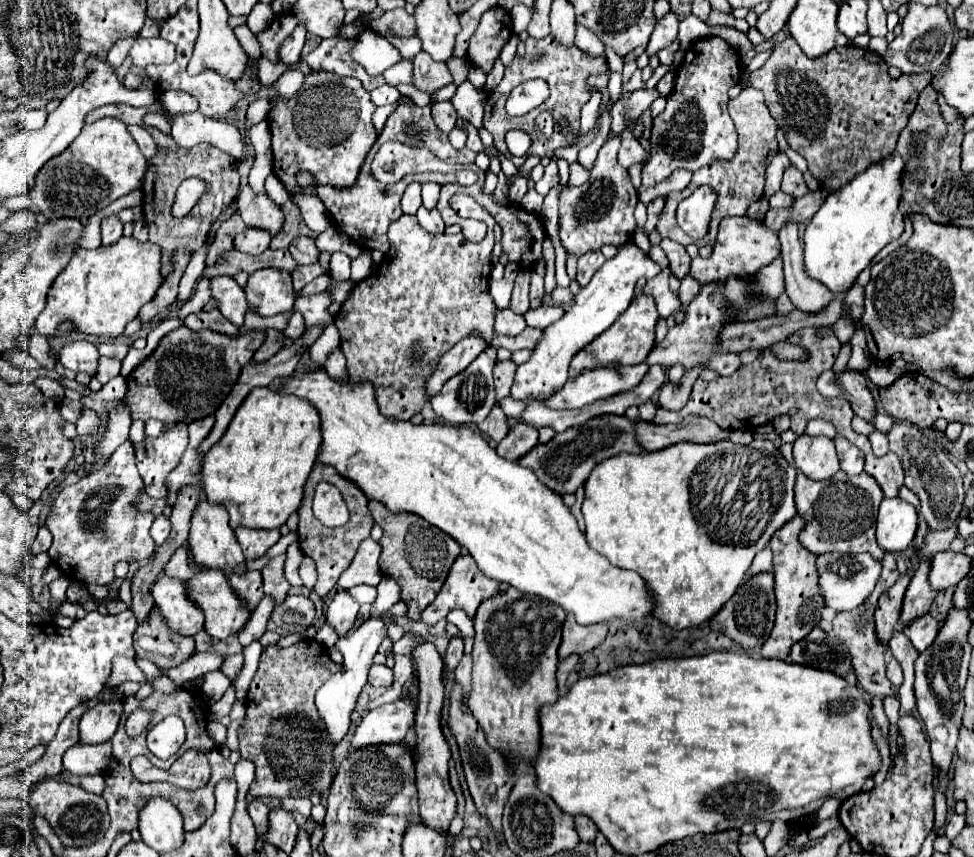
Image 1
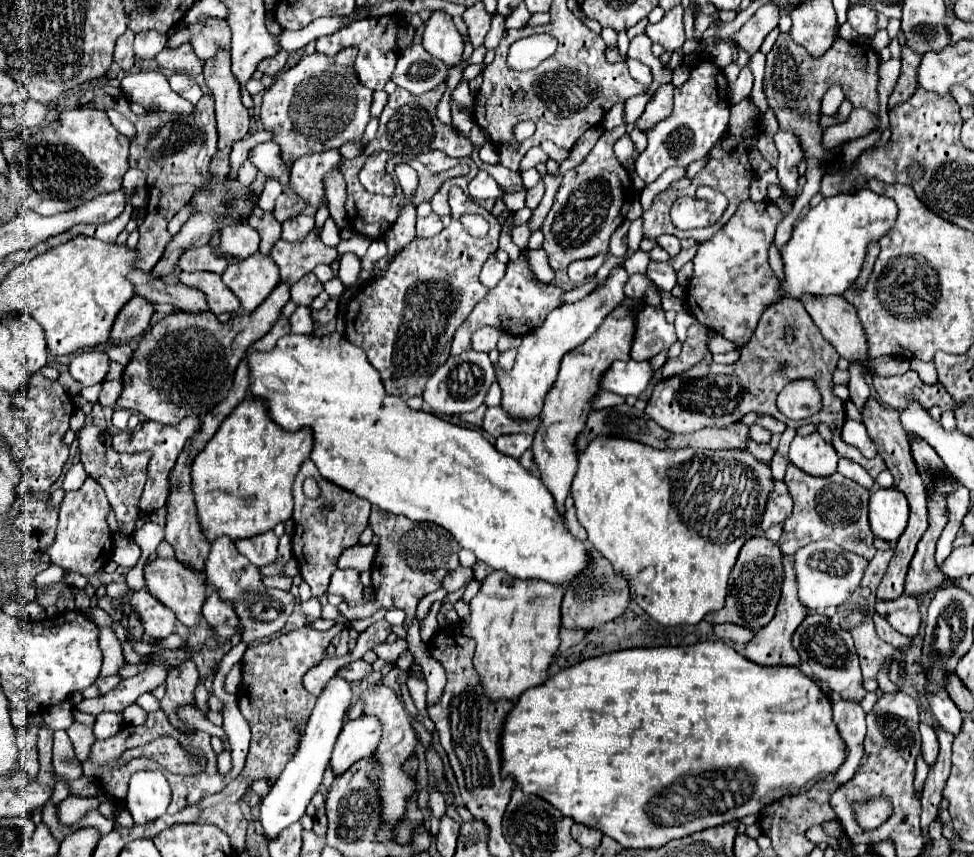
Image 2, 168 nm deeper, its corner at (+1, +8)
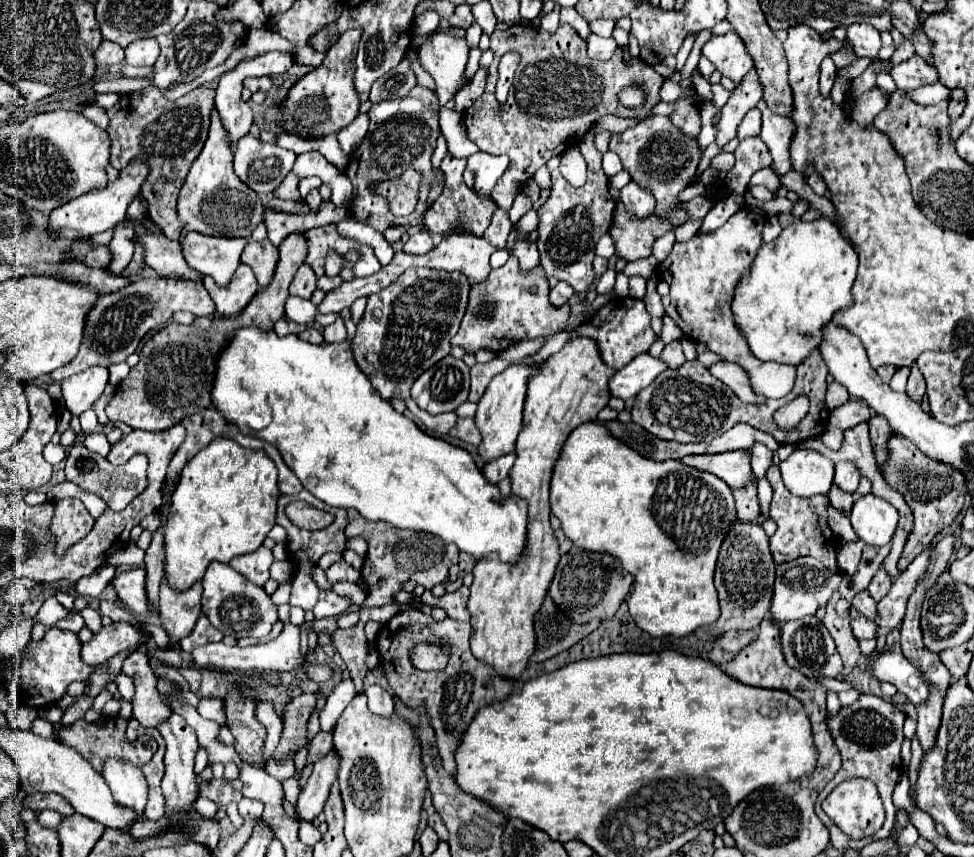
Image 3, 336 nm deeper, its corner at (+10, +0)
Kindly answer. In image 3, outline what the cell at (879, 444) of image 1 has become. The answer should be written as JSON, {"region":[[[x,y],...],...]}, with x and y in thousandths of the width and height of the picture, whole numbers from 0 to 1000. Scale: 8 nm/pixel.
{"region":[[[873,537],[858,539],[858,541],[856,541],[856,548],[858,548],[856,560],[860,562],[860,567],[862,567],[864,572],[869,572],[869,574],[877,574],[877,572],[881,569],[885,553],[883,553],[883,548],[879,546],[877,539],[873,539]]]}

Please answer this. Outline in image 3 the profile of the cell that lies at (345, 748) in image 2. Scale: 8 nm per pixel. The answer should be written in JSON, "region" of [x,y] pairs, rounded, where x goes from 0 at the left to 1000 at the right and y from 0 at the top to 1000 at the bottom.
{"region":[[[343,873],[322,891],[320,905],[310,919],[304,938],[308,957],[320,959],[331,947],[333,936],[339,926],[339,917],[347,908],[347,894],[349,894],[349,884]]]}

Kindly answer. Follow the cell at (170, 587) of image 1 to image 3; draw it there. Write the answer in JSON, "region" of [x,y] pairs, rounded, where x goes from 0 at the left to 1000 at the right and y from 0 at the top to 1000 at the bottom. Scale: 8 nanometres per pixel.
{"region":[[[117,726],[94,742],[90,751],[84,751],[84,770],[92,777],[113,770],[127,758],[146,758],[154,747],[154,737],[142,735],[133,726]]]}

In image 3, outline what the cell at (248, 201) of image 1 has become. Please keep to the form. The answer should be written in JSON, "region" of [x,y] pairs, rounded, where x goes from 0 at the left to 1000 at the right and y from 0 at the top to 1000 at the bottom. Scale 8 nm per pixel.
{"region":[[[257,278],[248,294],[248,306],[261,315],[267,336],[271,336],[279,327],[279,320],[285,306],[285,289],[275,280],[263,282]]]}

